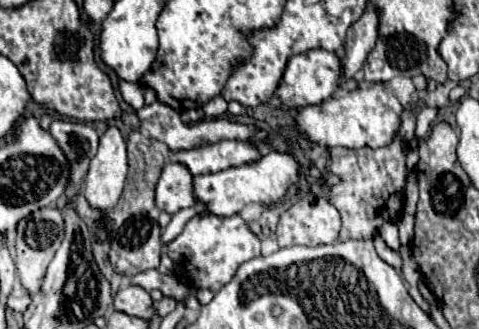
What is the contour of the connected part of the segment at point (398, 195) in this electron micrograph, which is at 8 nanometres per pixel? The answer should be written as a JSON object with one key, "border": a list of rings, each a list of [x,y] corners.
{"border":[[[407,108],[401,114],[401,126],[395,138],[383,148],[331,148],[331,174],[339,176],[341,182],[329,190],[329,202],[339,210],[343,228],[339,232],[339,242],[345,240],[373,240],[381,226],[387,222],[397,222],[403,210],[405,182],[407,182],[407,150],[415,136],[415,114]]]}

